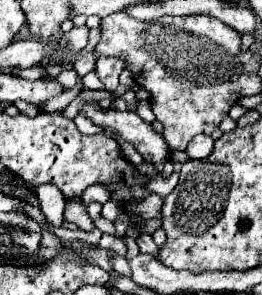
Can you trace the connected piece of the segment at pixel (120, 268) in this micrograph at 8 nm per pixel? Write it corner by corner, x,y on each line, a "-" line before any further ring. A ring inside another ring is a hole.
108,250
108,256
112,260
112,268
118,272
118,274
124,274
124,276
130,276
130,270
128,270
128,260
124,260
120,254
116,254
114,250

